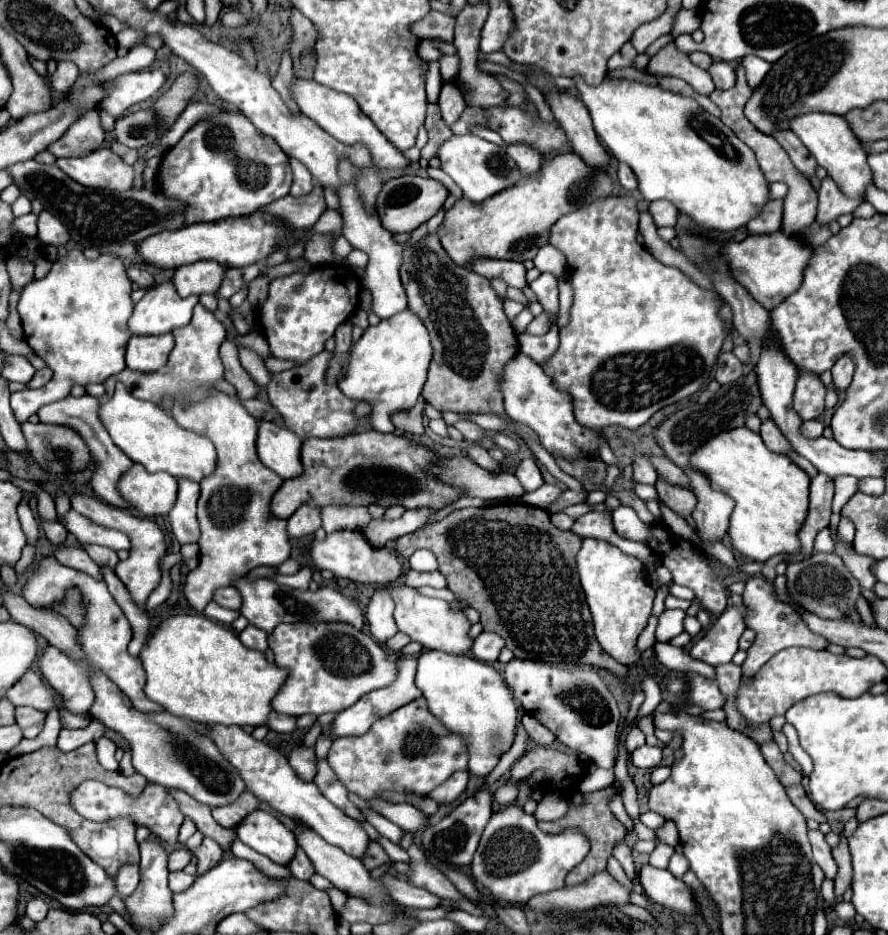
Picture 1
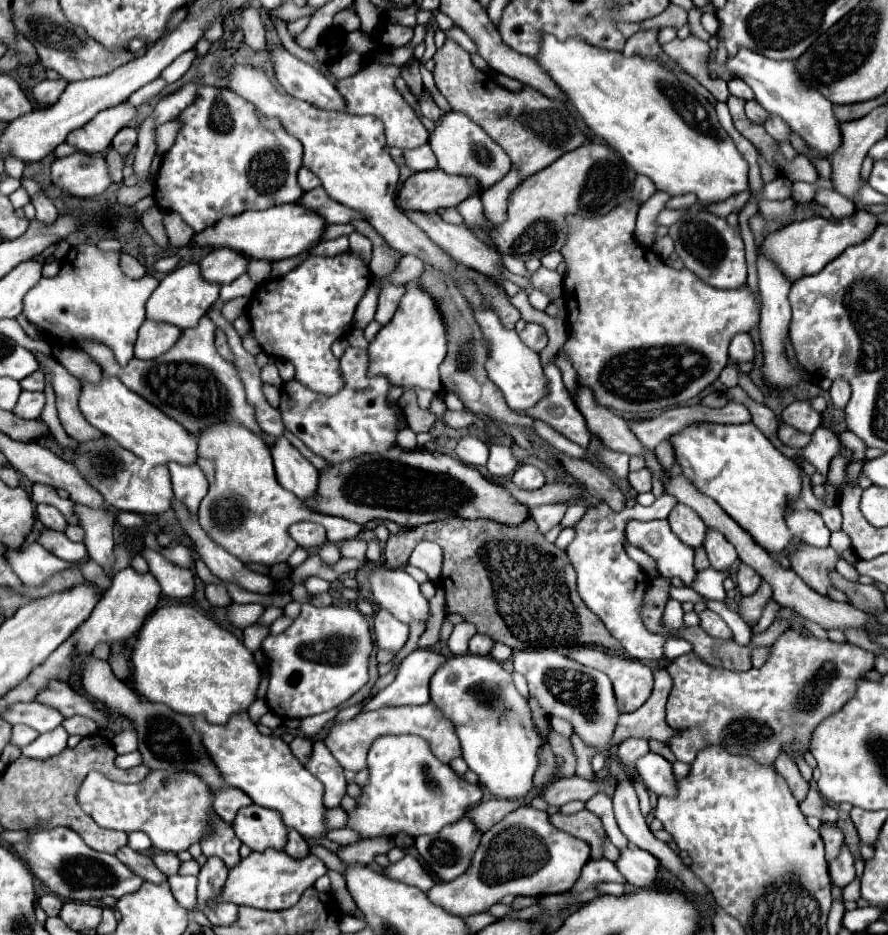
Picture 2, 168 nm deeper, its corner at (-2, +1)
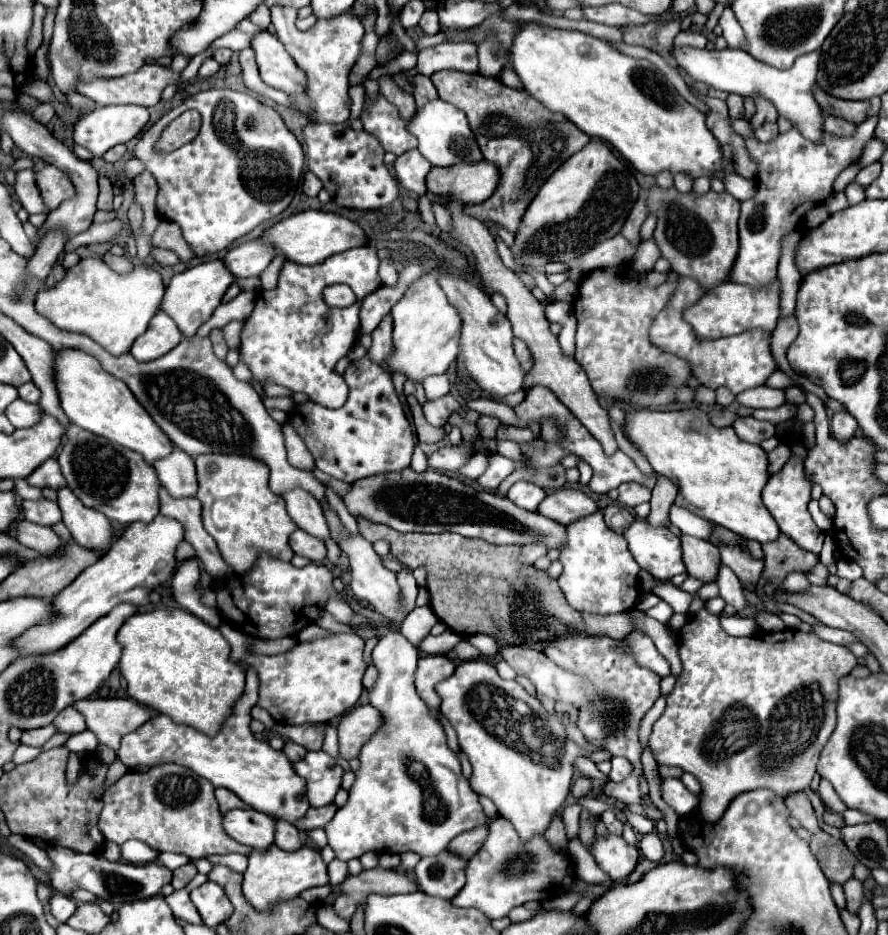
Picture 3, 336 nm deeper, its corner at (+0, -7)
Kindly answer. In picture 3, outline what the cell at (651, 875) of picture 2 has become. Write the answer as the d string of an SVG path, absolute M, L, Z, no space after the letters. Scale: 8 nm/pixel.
M595 836L591 854L597 866L607 872L615 882L623 882L633 870L639 860L639 852L635 846L627 844L623 836Z

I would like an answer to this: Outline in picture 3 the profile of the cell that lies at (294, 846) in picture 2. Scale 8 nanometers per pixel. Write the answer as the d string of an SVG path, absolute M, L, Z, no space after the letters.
M277 820L275 822L275 844L281 848L281 850L297 850L303 846L301 842L301 832L289 824L289 822L283 822L283 820Z

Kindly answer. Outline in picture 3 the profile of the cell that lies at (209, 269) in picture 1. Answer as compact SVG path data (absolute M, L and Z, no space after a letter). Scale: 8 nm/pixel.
M255 238L231 248L225 254L223 262L237 278L249 278L259 276L273 258L275 258L273 246L269 246L263 238Z

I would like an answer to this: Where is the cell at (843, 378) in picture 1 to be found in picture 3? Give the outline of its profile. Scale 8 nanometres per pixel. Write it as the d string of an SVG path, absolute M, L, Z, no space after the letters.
M835 412L831 420L831 434L839 442L849 442L857 432L857 422L849 412Z

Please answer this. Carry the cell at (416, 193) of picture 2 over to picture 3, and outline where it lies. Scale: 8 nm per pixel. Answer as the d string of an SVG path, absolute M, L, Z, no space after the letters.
M459 162L447 168L431 168L427 174L427 190L449 198L461 198L467 204L485 202L499 184L499 168L495 162Z

